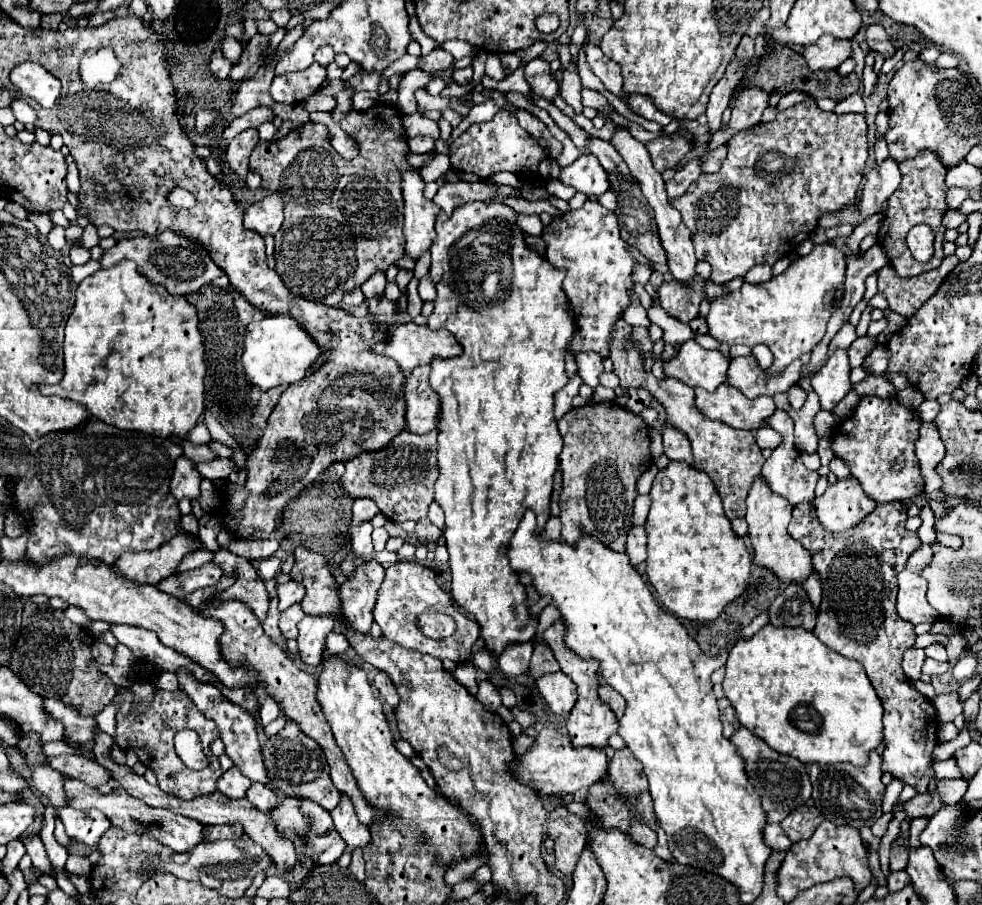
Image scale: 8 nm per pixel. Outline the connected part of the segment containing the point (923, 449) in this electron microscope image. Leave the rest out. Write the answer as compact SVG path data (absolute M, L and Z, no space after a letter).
M924 422L920 428L920 438L916 442L916 456L920 460L920 470L926 480L924 494L928 496L934 490L942 488L942 478L934 470L944 456L944 444L942 444L938 430L934 428L932 422Z

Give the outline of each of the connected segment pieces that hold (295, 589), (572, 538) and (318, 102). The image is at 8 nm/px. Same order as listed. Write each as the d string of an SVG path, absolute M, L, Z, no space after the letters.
M290 580L286 584L280 584L278 586L278 598L280 598L278 610L284 612L292 604L300 604L302 602L302 596L304 596L304 586L302 584L298 584L294 580Z
M590 402L564 414L558 428L564 438L564 450L558 456L564 478L560 496L562 540L576 544L580 536L592 534L600 544L622 552L632 528L632 506L638 496L636 482L642 472L652 466L650 430L646 422L616 402Z
M314 93L314 111L331 112L336 107L336 100L333 97L328 97Z

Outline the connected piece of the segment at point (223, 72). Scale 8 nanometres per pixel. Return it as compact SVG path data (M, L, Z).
M222 50L212 52L210 70L212 70L212 74L214 74L214 76L218 76L218 78L228 78L228 74L230 74L232 66L234 66L234 64L232 64L224 54L222 54Z

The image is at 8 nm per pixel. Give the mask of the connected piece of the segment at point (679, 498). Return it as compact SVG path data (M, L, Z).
M670 462L658 472L650 490L652 508L646 522L646 576L670 614L694 620L716 620L750 584L750 552L730 528L712 480L684 462Z

